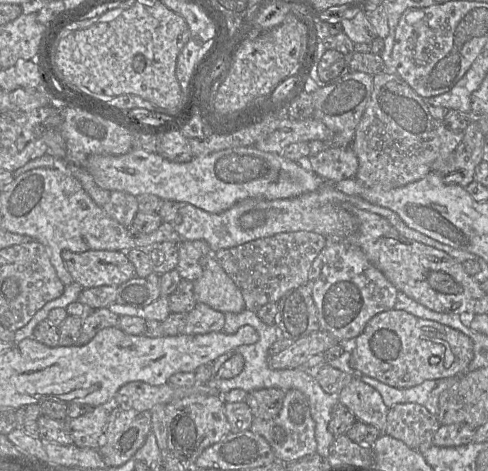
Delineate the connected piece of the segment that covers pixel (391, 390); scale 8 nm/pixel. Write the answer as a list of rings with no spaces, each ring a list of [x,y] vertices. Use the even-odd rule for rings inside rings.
[[[357,375],[363,382],[375,388],[385,405],[391,408],[397,404],[416,403],[424,406],[431,414],[438,416],[439,398],[458,382],[459,376],[426,380],[411,388],[395,388],[366,375]]]

